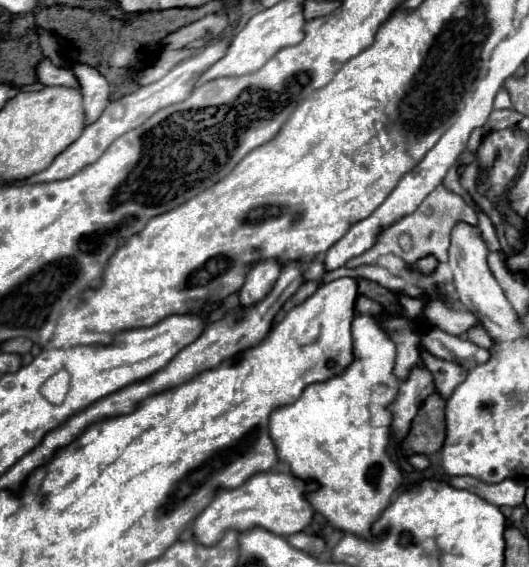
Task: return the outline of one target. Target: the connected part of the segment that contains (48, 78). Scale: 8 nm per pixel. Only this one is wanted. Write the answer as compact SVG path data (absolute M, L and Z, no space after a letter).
M42 58L36 66L36 76L42 84L46 86L72 86L76 88L76 76L68 68L58 68L54 66L48 58Z

